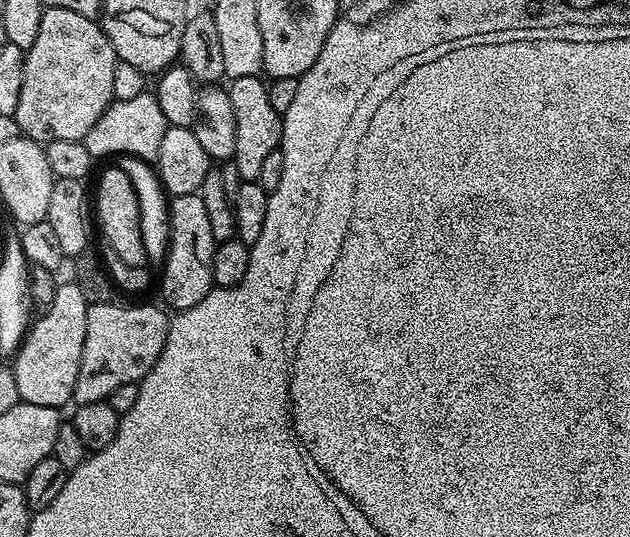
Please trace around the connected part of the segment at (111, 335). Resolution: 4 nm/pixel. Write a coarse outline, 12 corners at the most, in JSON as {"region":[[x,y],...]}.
{"region":[[153,304],[89,305],[74,405],[137,384],[167,342]]}

